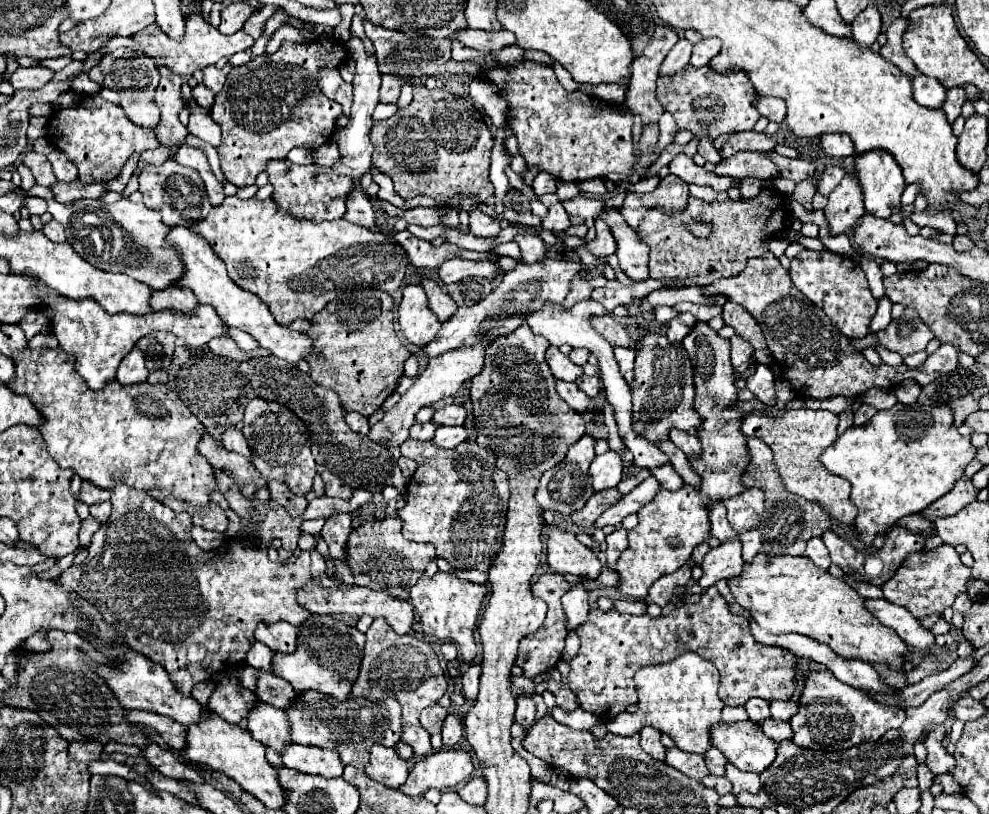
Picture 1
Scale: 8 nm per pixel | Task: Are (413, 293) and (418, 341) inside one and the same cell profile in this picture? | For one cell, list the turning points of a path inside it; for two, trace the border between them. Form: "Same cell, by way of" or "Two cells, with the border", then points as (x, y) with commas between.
Same cell, by way of (418, 317)

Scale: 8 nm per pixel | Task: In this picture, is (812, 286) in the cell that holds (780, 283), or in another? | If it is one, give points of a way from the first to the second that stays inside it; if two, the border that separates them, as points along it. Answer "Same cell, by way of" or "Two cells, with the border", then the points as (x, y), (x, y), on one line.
Two cells, with the border (788, 270), (793, 285), (811, 303), (822, 309), (825, 315), (829, 317), (830, 322), (843, 335), (852, 340)

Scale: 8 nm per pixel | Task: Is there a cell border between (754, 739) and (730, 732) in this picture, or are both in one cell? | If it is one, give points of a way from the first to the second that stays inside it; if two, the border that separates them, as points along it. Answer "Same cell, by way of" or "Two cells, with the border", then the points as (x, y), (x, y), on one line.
Same cell, by way of (742, 735)

